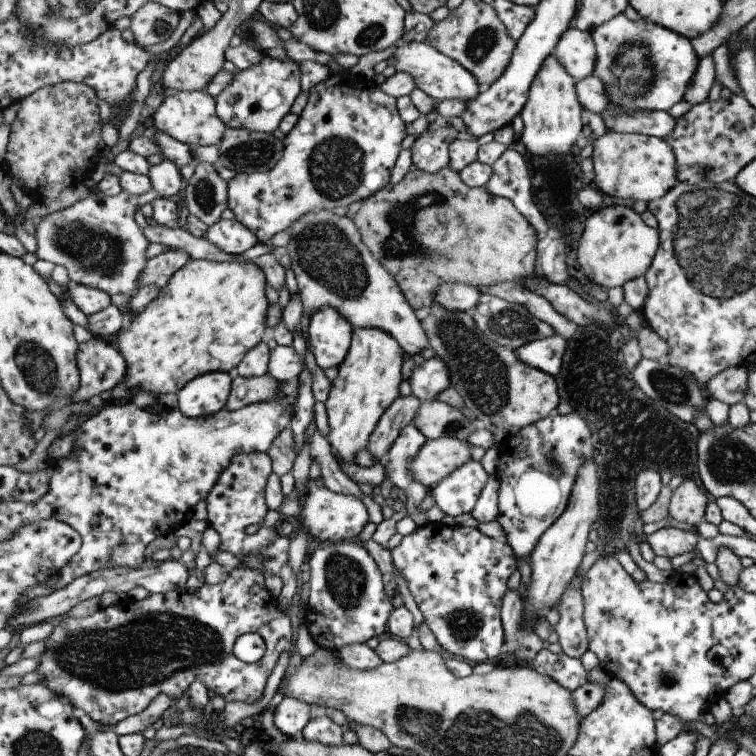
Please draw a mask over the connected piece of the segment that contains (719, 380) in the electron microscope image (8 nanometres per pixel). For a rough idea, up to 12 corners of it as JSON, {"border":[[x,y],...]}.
{"border":[[749,368],[725,369],[703,386],[730,407],[744,403]]}

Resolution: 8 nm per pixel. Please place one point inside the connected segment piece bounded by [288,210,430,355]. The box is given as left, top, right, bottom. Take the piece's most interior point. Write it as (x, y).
(334, 266)

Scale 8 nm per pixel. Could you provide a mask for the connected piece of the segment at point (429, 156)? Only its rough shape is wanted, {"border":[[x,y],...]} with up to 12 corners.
{"border":[[438,110],[411,150],[419,169],[451,168],[463,136]]}

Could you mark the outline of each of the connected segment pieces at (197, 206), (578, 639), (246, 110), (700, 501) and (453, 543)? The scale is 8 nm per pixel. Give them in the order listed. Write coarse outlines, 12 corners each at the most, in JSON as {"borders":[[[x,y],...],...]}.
{"borders":[[[198,164],[187,183],[190,212],[209,227],[229,210],[229,182]],[[574,578],[556,608],[556,631],[565,653],[581,659],[589,650],[583,578]],[[266,55],[217,98],[229,127],[274,134],[303,92],[301,63]],[[684,479],[672,491],[669,516],[698,527],[710,496]],[[428,523],[393,550],[450,653],[506,650],[517,552]]]}

